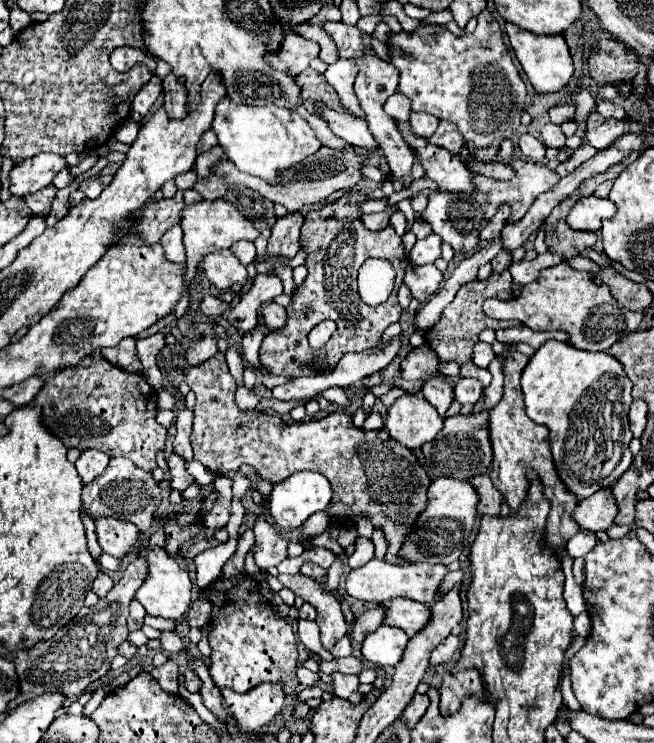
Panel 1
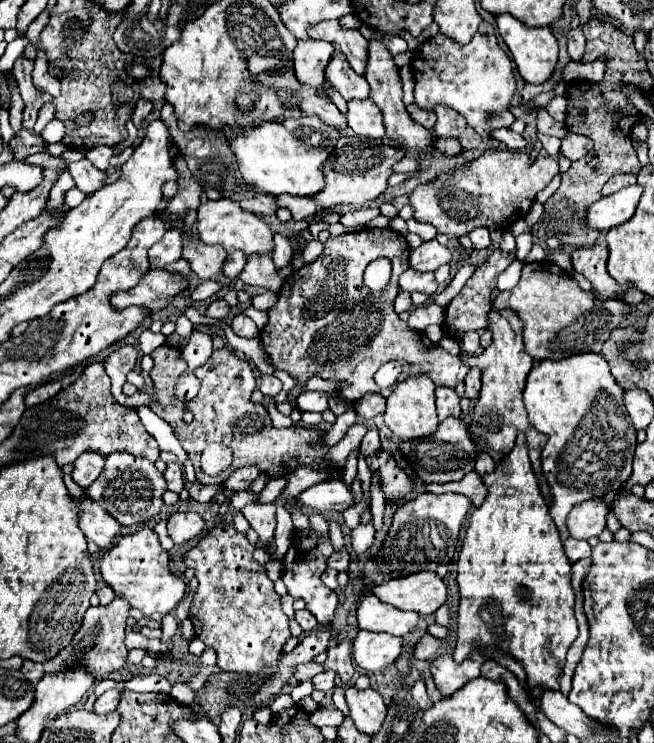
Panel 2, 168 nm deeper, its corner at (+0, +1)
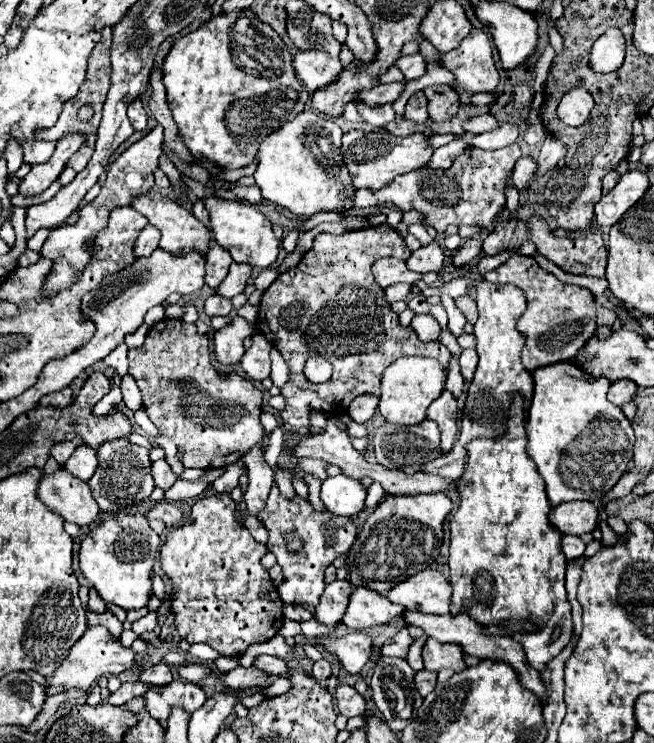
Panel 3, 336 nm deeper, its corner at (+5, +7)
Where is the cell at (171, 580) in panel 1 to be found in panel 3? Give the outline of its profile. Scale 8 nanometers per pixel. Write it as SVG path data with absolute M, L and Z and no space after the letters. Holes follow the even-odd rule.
M108 515L100 525L84 533L80 543L80 571L104 601L114 603L126 611L140 609L148 605L148 595L152 591L150 571L154 567L158 547L160 537L152 531L144 515Z

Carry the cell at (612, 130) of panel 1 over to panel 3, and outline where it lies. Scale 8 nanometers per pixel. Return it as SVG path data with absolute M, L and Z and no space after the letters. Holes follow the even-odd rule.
M548 135L540 147L540 155L538 155L538 169L536 169L536 177L546 175L548 171L556 169L558 161L564 157L564 145L560 145L556 141L556 137Z

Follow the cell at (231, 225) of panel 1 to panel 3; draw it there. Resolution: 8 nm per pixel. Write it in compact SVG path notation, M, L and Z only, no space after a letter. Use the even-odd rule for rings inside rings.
M208 197L204 199L204 205L210 211L210 223L212 223L212 231L216 233L216 241L220 243L222 249L230 253L230 257L236 263L248 263L250 267L260 267L260 269L274 265L280 251L280 241L274 237L272 223L262 211L258 211L250 203L242 203L234 199L230 201L220 197Z

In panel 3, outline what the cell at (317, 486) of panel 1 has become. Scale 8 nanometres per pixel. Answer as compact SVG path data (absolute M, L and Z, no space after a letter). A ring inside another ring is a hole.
M336 475L328 477L322 483L322 501L324 507L336 515L354 517L364 511L366 507L366 487L352 477Z

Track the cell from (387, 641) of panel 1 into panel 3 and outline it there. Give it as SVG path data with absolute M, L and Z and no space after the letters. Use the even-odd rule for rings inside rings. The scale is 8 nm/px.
M366 633L316 637L314 643L322 645L330 655L334 655L342 669L350 675L360 673L372 655L372 639Z

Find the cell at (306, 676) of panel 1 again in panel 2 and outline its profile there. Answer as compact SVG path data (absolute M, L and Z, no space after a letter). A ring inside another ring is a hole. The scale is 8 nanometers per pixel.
M323 671L323 673L315 675L315 677L311 679L311 681L313 681L313 689L331 691L331 689L333 689L333 677L335 677L333 671Z

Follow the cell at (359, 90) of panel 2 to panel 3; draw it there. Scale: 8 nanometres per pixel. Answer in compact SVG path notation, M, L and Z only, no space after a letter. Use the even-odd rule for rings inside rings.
M400 81L400 83L380 83L380 85L376 85L376 89L370 89L368 93L360 93L360 97L370 107L382 105L382 103L394 103L402 95L404 87L406 87L406 81Z

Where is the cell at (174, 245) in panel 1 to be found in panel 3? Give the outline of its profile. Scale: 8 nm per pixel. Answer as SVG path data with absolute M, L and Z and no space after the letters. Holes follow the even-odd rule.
M146 225L138 239L134 241L134 255L136 257L150 257L154 249L158 249L158 241L160 241L160 231L152 225Z

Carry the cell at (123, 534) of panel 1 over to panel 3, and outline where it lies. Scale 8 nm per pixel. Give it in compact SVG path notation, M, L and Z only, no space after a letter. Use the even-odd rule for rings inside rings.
M64 467L52 475L42 475L36 493L50 511L80 527L88 527L100 515L90 487L84 481L72 477Z

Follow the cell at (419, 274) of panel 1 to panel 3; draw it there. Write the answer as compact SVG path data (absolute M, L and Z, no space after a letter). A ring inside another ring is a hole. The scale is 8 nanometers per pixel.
M382 257L374 263L372 267L372 275L376 279L376 283L386 289L394 283L416 283L422 279L420 273L412 273L404 261L394 259L394 257Z

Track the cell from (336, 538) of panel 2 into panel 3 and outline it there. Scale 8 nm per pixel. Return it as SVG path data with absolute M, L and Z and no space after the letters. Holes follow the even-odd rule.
M306 475L304 477L304 483L306 483L306 487L308 487L308 493L310 493L310 503L316 507L316 509L322 509L324 505L322 505L322 501L320 501L320 485L322 485L322 481L316 477L316 475Z

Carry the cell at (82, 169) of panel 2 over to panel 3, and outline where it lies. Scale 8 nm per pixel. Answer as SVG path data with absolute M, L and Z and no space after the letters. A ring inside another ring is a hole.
M82 145L72 157L70 157L70 161L68 161L68 167L72 167L74 171L82 171L86 165L88 165L88 161L90 161L90 157L92 157L92 147L88 147L88 145Z

